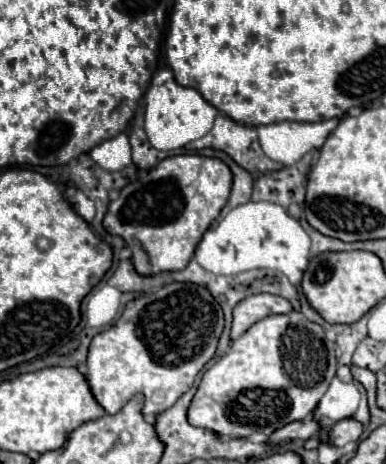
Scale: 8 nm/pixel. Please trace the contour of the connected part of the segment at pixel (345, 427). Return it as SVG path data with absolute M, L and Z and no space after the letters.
M343 419L343 421L337 421L329 429L329 443L333 447L343 447L349 441L359 441L361 433L363 433L363 425L359 425L359 421L355 421L355 419Z

